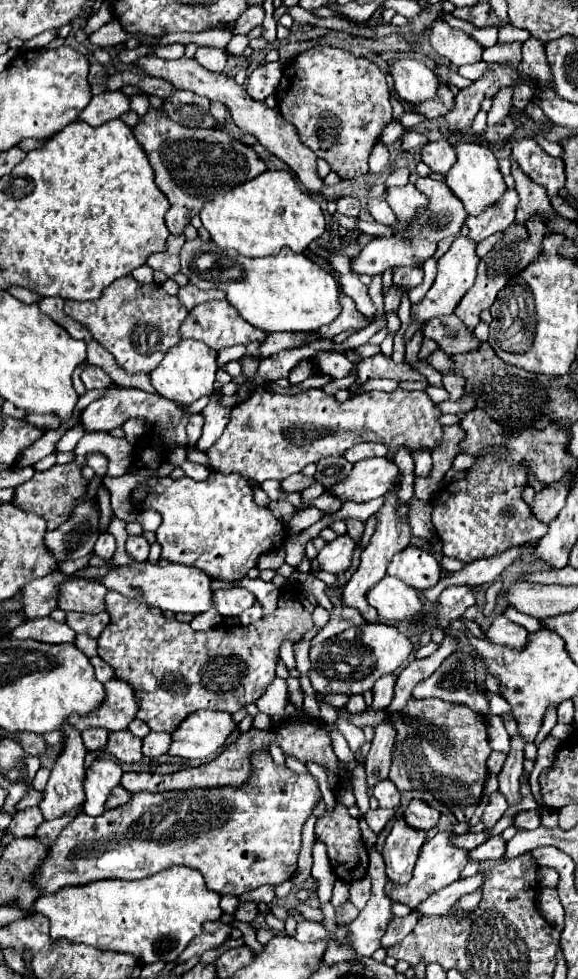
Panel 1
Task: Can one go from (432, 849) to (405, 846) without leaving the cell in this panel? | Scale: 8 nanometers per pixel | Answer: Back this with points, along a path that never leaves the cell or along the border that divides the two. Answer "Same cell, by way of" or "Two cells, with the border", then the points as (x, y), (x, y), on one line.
Two cells, with the border (388, 880), (393, 880), (394, 884), (397, 885), (407, 884), (411, 880), (413, 869), (419, 858), (419, 851), (427, 839)

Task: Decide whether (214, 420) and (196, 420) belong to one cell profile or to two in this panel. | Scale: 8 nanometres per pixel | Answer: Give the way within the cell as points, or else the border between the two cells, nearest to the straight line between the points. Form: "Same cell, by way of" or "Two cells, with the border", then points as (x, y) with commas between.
Two cells, with the border (195, 447), (197, 441), (199, 441), (199, 439), (201, 438), (204, 425), (204, 417), (202, 417), (202, 415), (200, 414)

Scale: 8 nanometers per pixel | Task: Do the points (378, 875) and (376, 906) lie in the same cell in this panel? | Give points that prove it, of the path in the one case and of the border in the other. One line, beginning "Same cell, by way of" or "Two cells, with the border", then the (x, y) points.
Same cell, by way of (377, 899)

